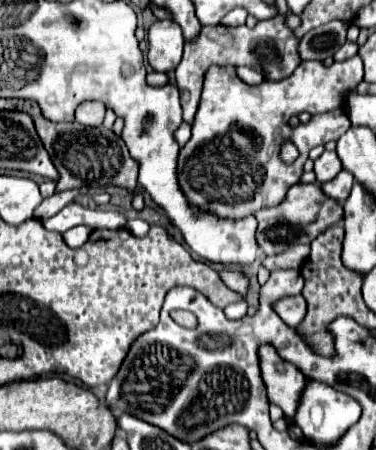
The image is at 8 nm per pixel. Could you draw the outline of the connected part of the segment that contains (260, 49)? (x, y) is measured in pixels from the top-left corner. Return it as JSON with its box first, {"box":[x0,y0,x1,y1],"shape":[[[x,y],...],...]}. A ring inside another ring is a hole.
{"box":[176,16,302,124],"shape":[[[284,16],[262,20],[254,28],[246,28],[246,26],[226,28],[220,24],[204,26],[200,36],[184,46],[184,56],[176,68],[176,84],[180,90],[182,119],[188,124],[194,120],[200,92],[202,92],[202,76],[206,68],[212,64],[248,66],[248,68],[260,70],[266,80],[282,80],[284,76],[290,76],[300,62],[302,60],[298,56],[298,40],[296,36],[292,36],[292,30],[284,26]]]}

